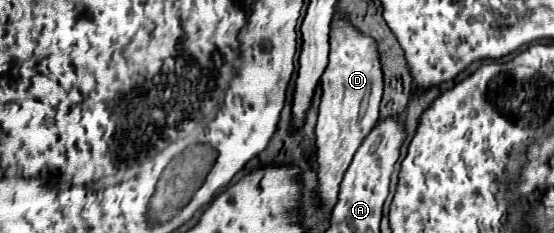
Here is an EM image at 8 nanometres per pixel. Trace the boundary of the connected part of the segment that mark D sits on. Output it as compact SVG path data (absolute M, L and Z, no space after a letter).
M335 16L331 22L329 44L329 64L321 78L323 96L315 126L315 156L319 164L317 198L327 212L331 212L337 202L339 184L357 152L357 146L361 146L365 134L369 134L373 124L379 120L379 102L383 96L383 72L373 38L361 34L349 20Z

